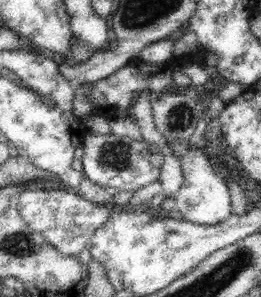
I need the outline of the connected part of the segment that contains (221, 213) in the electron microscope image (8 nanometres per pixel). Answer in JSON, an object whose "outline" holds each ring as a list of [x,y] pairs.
{"outline":[[[178,138],[177,140],[167,140],[167,143],[175,157],[179,157],[184,175],[181,189],[173,198],[176,203],[174,210],[176,216],[197,225],[220,225],[220,223],[224,223],[230,215],[233,215],[226,181],[218,177],[218,173],[210,165],[208,156],[197,146],[192,146],[189,139]]]}

